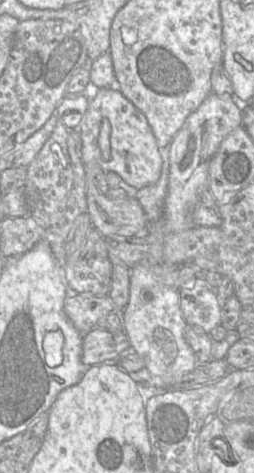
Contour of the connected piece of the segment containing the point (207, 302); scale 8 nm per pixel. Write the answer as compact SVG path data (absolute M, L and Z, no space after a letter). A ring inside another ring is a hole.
M204 276L196 277L190 285L186 285L179 290L180 309L188 325L199 327L206 333L221 324L222 306L217 298L215 289L207 284Z

